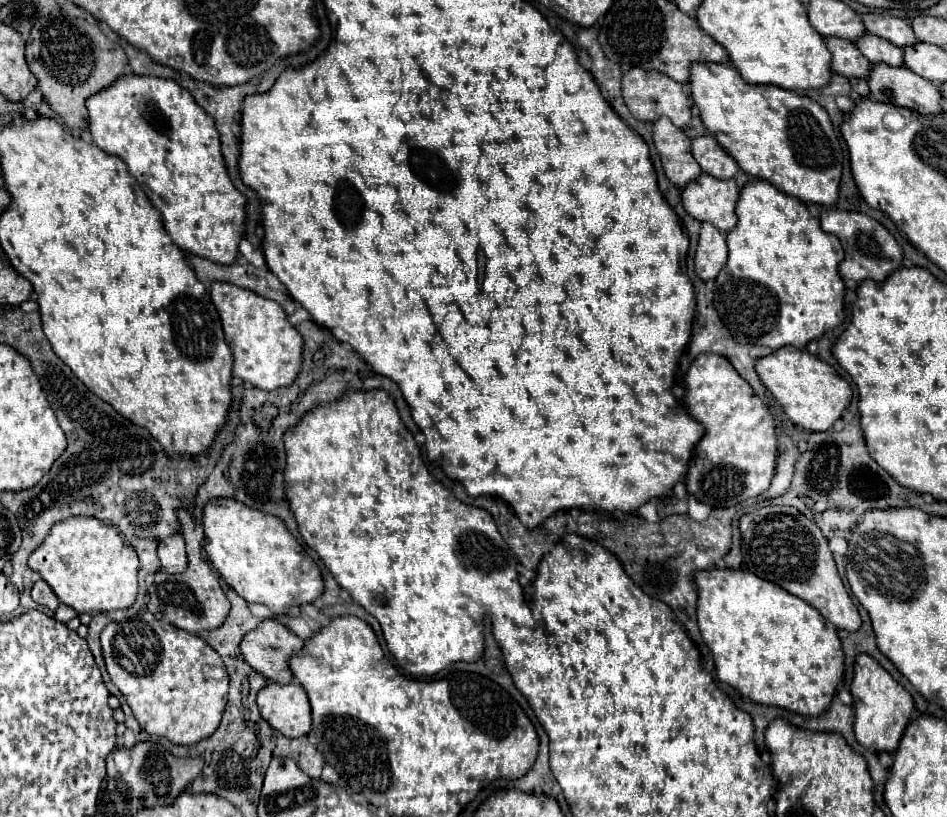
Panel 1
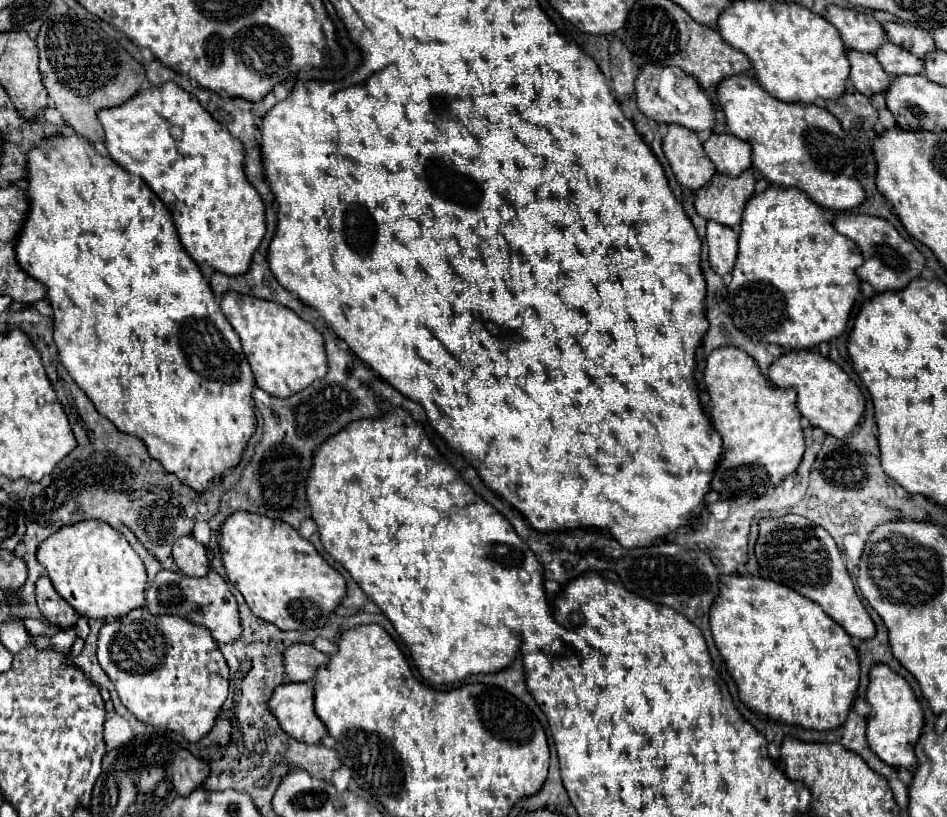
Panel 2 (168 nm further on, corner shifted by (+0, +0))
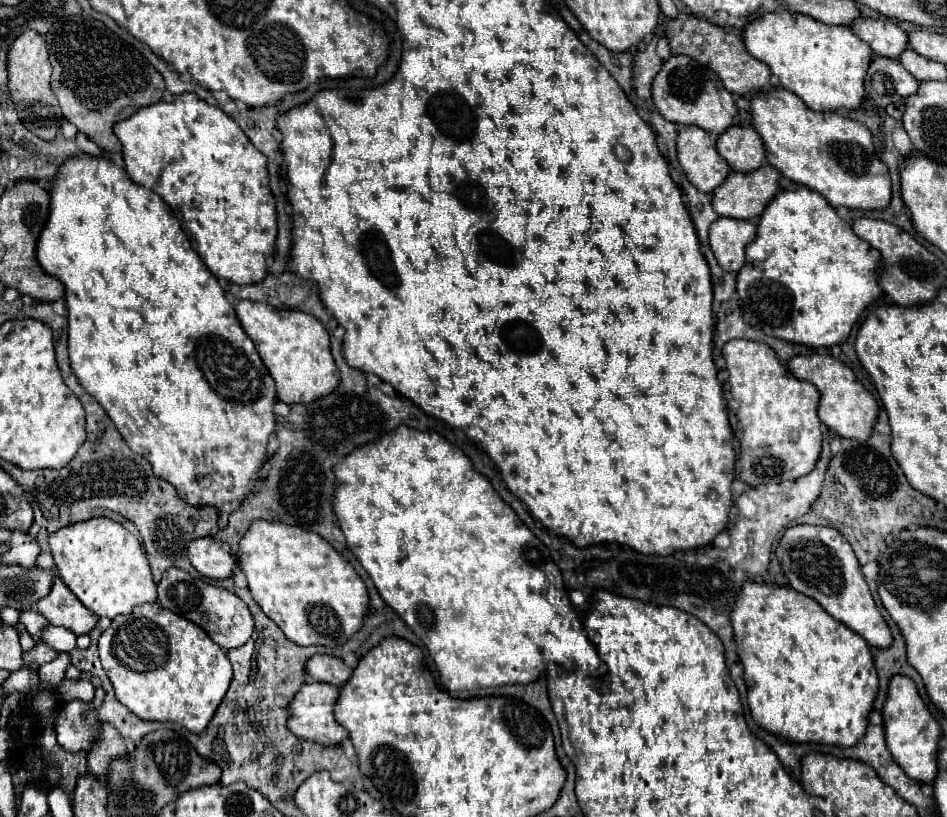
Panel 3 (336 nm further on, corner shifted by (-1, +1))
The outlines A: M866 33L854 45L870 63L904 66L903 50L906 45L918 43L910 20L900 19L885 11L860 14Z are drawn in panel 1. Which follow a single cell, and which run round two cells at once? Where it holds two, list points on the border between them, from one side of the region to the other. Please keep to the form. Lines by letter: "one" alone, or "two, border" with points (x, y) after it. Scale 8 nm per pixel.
A: two, border (866, 32), (884, 37), (892, 44), (896, 44), (901, 48)

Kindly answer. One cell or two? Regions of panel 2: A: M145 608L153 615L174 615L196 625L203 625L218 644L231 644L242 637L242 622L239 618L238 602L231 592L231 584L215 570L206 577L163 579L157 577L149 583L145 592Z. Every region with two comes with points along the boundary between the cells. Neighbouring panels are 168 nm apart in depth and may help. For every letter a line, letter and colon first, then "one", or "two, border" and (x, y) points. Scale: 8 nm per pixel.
A: one

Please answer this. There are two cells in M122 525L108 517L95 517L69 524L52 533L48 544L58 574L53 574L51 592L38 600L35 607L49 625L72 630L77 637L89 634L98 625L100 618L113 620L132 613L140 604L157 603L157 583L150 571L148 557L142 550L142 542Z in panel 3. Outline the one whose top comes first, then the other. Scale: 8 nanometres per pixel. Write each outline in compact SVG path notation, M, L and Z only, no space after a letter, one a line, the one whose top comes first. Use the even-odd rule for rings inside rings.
M108 517L90 518L60 528L52 533L48 540L60 579L98 619L106 617L113 620L118 616L132 613L140 604L157 603L157 583L150 571L148 557L142 550L142 542L122 525Z
M53 574L51 592L38 600L35 610L49 625L72 630L74 634L89 634L99 619L64 585L59 574Z

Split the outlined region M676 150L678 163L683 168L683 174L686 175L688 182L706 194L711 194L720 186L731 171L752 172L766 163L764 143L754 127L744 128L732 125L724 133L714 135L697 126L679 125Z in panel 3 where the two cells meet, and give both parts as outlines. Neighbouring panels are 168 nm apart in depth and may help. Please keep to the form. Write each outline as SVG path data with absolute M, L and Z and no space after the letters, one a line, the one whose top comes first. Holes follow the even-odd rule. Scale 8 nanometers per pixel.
M679 125L676 135L677 159L694 188L711 194L730 174L726 160L716 149L717 135L697 126Z
M732 125L717 135L716 149L733 172L752 172L766 163L764 143L754 127Z

